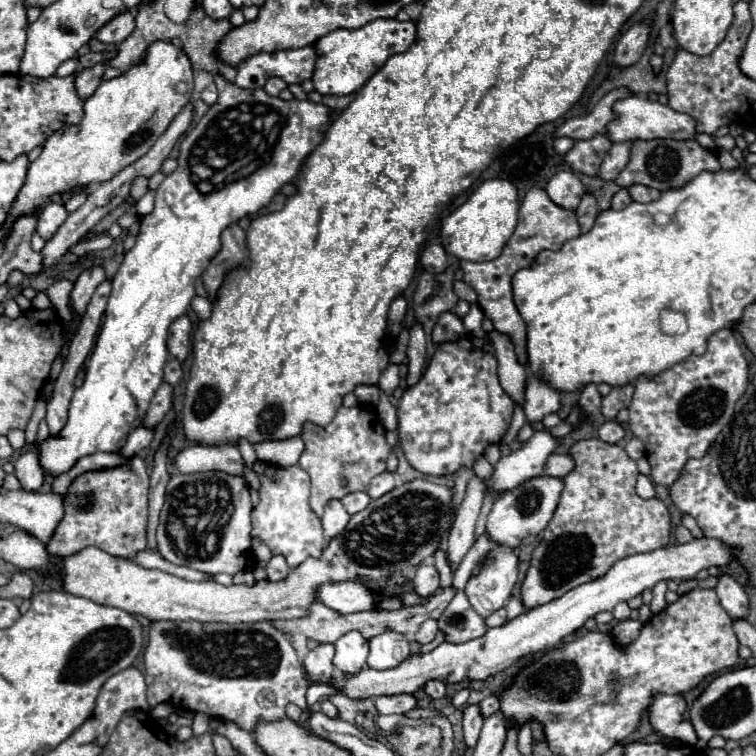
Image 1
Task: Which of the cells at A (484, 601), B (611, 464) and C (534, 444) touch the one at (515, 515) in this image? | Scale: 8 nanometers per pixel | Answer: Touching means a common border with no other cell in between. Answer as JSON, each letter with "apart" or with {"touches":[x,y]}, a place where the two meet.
{"A":{"touches":[505,545]},"B":{"touches":[553,512]},"C":{"touches":[519,484]}}

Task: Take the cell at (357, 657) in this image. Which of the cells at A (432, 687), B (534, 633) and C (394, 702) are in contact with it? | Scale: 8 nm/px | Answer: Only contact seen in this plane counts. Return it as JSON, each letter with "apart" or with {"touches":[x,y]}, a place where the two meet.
{"A":"apart","B":{"touches":[350,673]},"C":"apart"}

